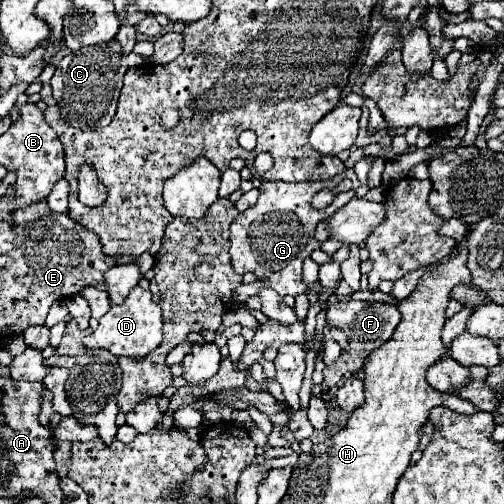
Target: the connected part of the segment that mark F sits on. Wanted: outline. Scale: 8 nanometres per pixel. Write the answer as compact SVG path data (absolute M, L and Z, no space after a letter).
M348 300L348 302L338 302L334 306L328 308L326 320L330 322L330 326L340 326L348 338L350 338L350 350L346 352L346 360L336 360L332 366L324 368L324 384L328 388L336 386L338 380L346 374L346 372L358 372L362 370L362 364L366 360L366 356L380 348L386 340L390 340L392 332L396 330L398 322L400 322L400 312L394 304L372 304L372 302L356 302L356 300Z

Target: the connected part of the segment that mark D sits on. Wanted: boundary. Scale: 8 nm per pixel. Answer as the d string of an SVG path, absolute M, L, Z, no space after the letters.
M140 286L132 288L124 304L112 306L102 318L98 328L84 338L86 348L104 348L110 350L114 356L130 356L142 358L152 352L162 342L162 310L152 300L150 290L142 290Z

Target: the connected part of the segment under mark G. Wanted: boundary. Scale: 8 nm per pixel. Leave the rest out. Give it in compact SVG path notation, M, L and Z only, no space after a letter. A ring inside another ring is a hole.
M346 170L340 176L324 182L262 182L262 186L258 188L258 202L236 216L230 226L230 256L234 270L238 274L246 274L248 270L256 272L256 276L260 280L266 280L270 288L276 290L280 296L298 296L306 292L306 286L302 282L302 262L310 256L312 250L320 248L320 242L314 240L316 224L342 208L354 196L354 190L358 186L360 182L354 170ZM344 178L350 178L354 182L354 188L348 192L338 192L332 204L324 210L314 210L312 198L316 196L316 192L324 188L336 188Z

